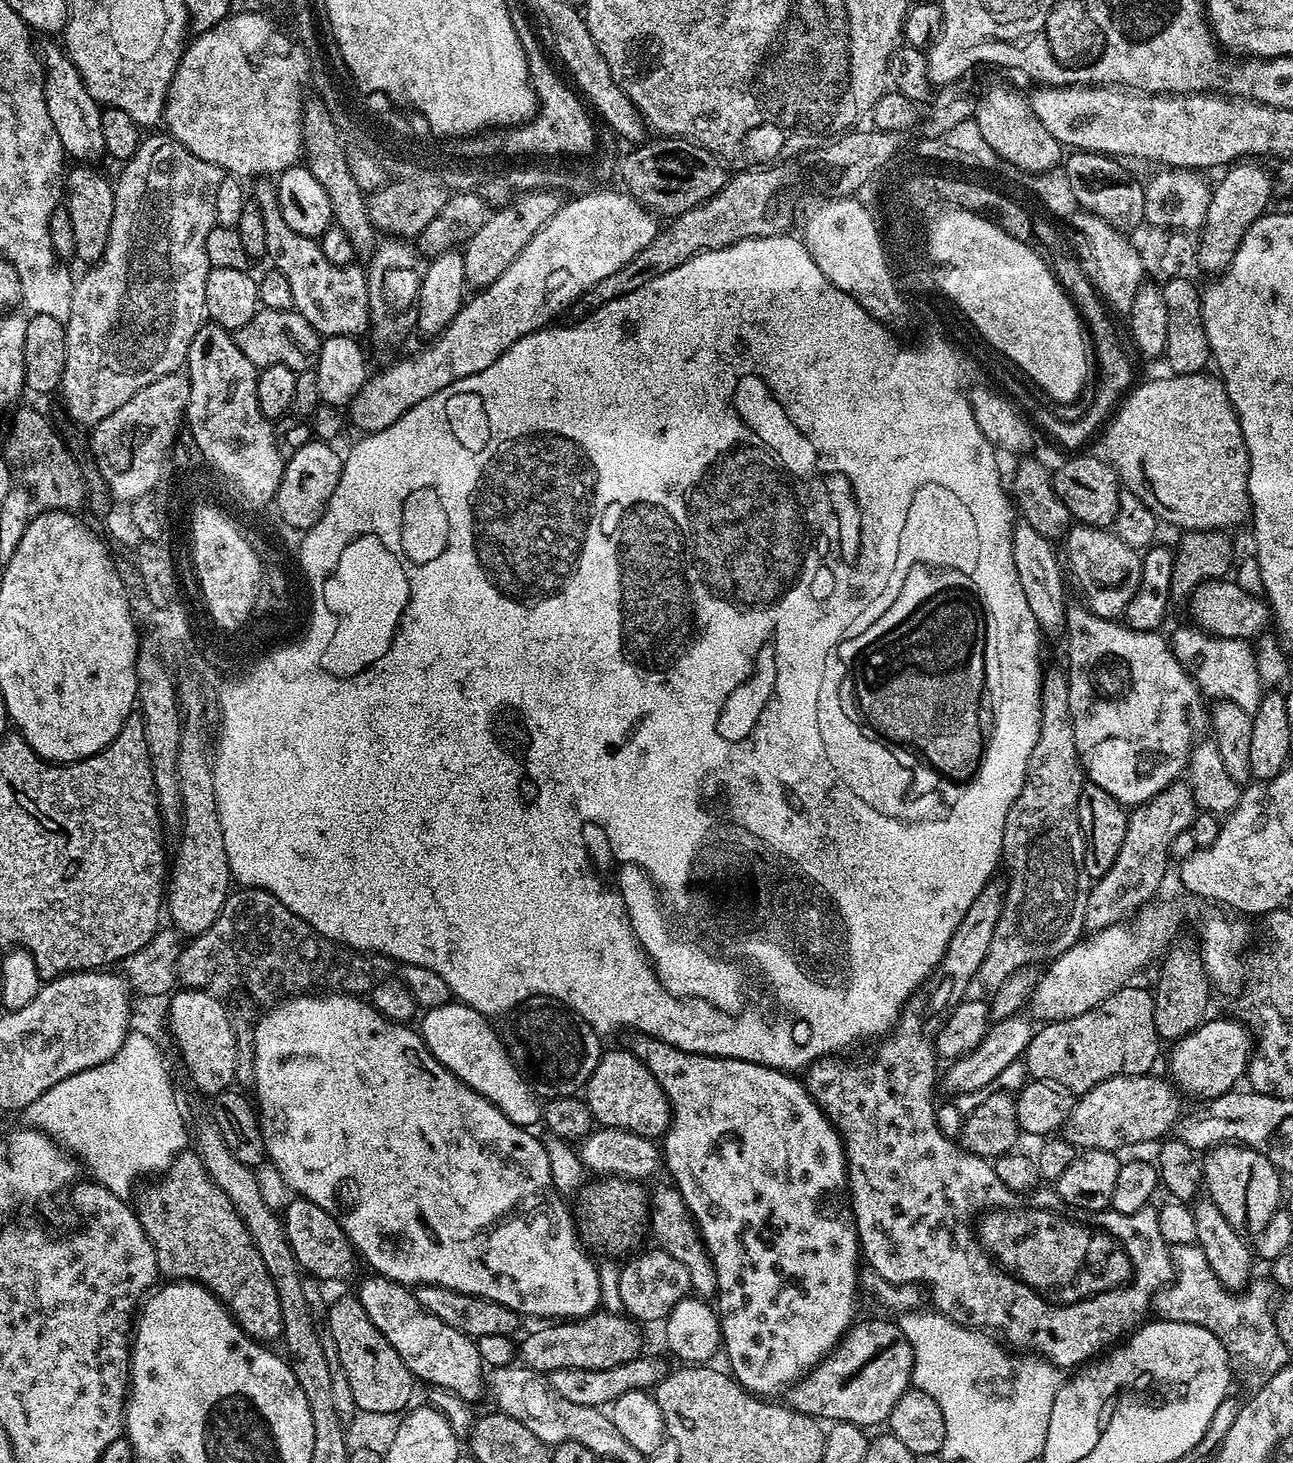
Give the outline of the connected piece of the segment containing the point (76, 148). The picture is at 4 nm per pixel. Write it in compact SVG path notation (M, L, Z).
M59 43L48 44L42 48L44 65L44 93L46 94L46 110L50 114L50 122L54 122L54 131L58 133L58 142L62 142L65 153L76 162L96 162L99 156L105 155L102 138L102 108L86 90L83 78L78 74L74 62L67 51Z

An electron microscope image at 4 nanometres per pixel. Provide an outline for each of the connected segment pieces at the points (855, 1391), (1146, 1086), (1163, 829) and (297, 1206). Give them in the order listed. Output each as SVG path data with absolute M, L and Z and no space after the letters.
M864 1320L861 1324L853 1323L839 1344L807 1376L787 1389L786 1404L804 1416L858 1424L868 1430L871 1424L883 1425L887 1421L898 1398L909 1391L911 1382L912 1347L899 1323Z
M1156 1075L1115 1076L1106 1082L1098 1082L1098 1086L1083 1093L1072 1107L1070 1118L1066 1118L1062 1129L1063 1139L1067 1140L1069 1144L1073 1144L1077 1150L1097 1148L1103 1152L1116 1152L1121 1150L1120 1148L1130 1147L1131 1144L1144 1144L1147 1140L1157 1139L1156 1141L1159 1141L1164 1136L1163 1132L1169 1133L1180 1119L1182 1096L1165 1077L1164 1081L1162 1077Z
M1184 782L1166 786L1164 792L1159 792L1145 804L1135 805L1128 812L1128 829L1122 850L1118 850L1114 866L1106 870L1101 880L1093 883L1092 893L1088 895L1085 929L1099 930L1109 928L1111 924L1123 924L1157 899L1156 891L1163 886L1170 865L1174 838L1178 838L1182 830L1191 828L1197 812L1192 790Z
M292 1198L288 1209L282 1212L282 1219L284 1232L294 1250L294 1258L309 1277L325 1282L324 1280L348 1280L355 1274L356 1260L358 1264L356 1247L349 1242L338 1221L326 1214L322 1206L303 1198Z

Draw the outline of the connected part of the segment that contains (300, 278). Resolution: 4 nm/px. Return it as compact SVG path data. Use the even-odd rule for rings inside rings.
M260 178L255 181L256 196L254 192L254 203L262 210L262 218L266 222L266 246L268 247L267 259L272 260L271 267L290 282L290 294L294 294L293 309L314 326L321 337L326 336L354 336L363 337L369 331L368 323L368 278L363 267L356 268L355 263L345 264L343 268L336 268L320 249L319 243L313 237L300 236L290 226L286 226L286 218L282 218L280 203L276 197L276 184L271 179Z

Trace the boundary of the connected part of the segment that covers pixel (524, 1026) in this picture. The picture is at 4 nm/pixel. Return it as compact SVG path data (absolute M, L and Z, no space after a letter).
M530 997L506 1021L504 1032L502 1028L504 1047L537 1097L575 1096L587 1085L602 1055L602 1036L570 1006L552 997Z

